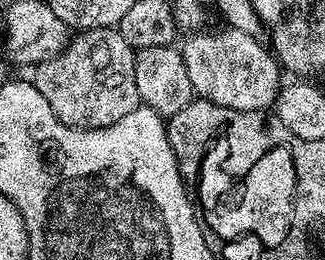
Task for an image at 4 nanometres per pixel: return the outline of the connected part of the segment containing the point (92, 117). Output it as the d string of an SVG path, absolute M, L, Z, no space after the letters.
M115 26L96 27L93 31L84 31L73 38L57 55L51 55L41 63L35 64L30 82L46 97L46 105L54 109L54 117L62 121L67 127L86 129L102 129L106 125L114 125L114 121L122 121L126 113L134 113L134 109L141 106L138 97L138 81L134 81L134 65L136 51L122 37L122 33Z

